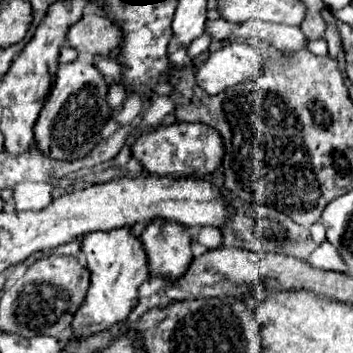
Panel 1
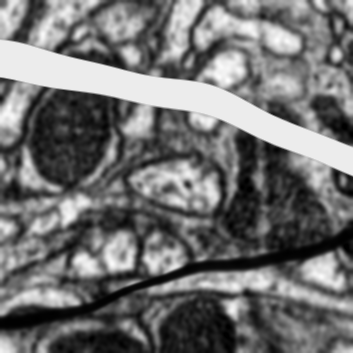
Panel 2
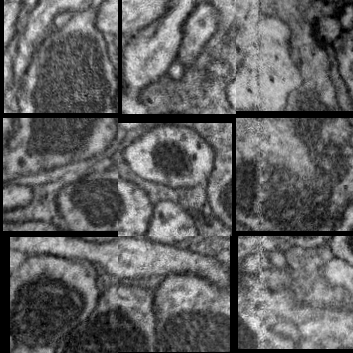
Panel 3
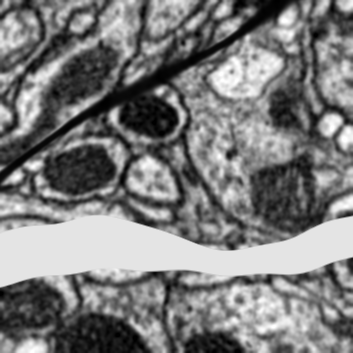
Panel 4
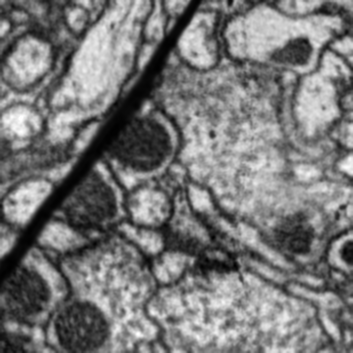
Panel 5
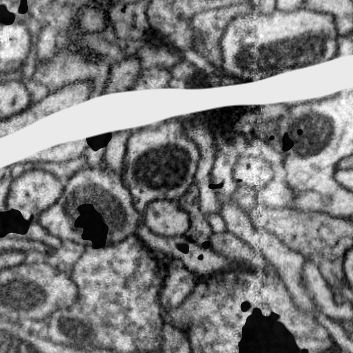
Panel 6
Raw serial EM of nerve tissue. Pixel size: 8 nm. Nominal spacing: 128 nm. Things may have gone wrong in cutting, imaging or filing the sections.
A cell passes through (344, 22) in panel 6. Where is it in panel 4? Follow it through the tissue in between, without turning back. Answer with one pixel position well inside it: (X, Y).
(346, 7)

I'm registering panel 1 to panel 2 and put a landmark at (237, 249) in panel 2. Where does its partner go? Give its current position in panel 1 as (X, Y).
(237, 213)

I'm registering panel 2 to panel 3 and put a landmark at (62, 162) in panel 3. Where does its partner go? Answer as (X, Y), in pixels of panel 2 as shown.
(59, 191)

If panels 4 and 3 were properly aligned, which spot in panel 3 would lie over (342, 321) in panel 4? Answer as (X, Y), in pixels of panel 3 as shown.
(346, 301)

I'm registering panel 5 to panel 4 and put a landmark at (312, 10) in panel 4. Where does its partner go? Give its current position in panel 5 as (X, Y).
(315, 42)

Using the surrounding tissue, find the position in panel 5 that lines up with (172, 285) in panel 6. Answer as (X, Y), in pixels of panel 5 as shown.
(156, 271)

